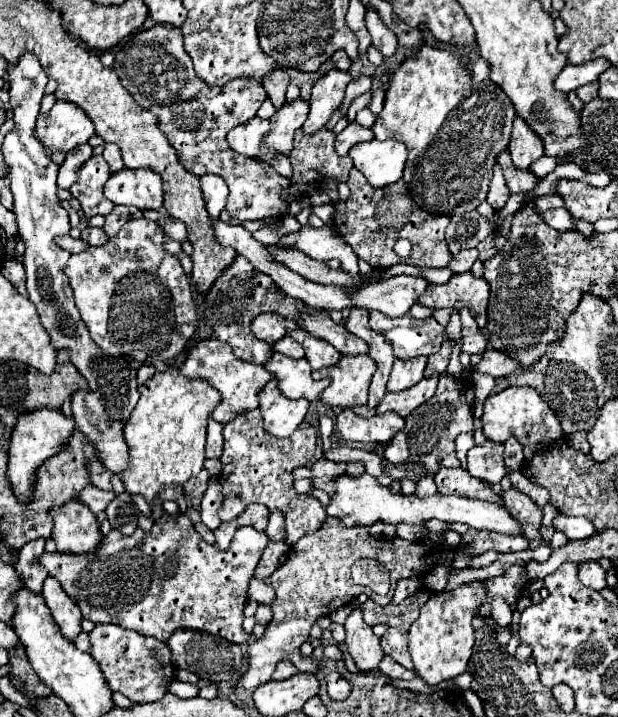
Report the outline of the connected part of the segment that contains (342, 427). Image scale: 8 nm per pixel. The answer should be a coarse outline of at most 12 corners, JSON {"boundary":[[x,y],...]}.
{"boundary":[[342,409],[336,429],[344,441],[388,443],[404,427],[396,413],[360,417]]}

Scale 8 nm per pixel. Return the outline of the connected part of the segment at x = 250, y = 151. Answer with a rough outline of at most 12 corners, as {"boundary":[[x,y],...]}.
{"boundary":[[252,117],[226,141],[246,157],[258,157],[268,119]]}

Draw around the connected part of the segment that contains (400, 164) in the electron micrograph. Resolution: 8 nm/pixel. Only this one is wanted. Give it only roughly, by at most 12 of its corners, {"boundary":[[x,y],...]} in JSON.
{"boundary":[[374,139],[350,149],[372,187],[402,177],[406,147]]}

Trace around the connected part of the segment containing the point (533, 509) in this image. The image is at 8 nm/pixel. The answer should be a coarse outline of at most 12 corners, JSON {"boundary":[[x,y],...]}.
{"boundary":[[516,489],[502,491],[504,505],[524,537],[540,539],[542,509]]}

